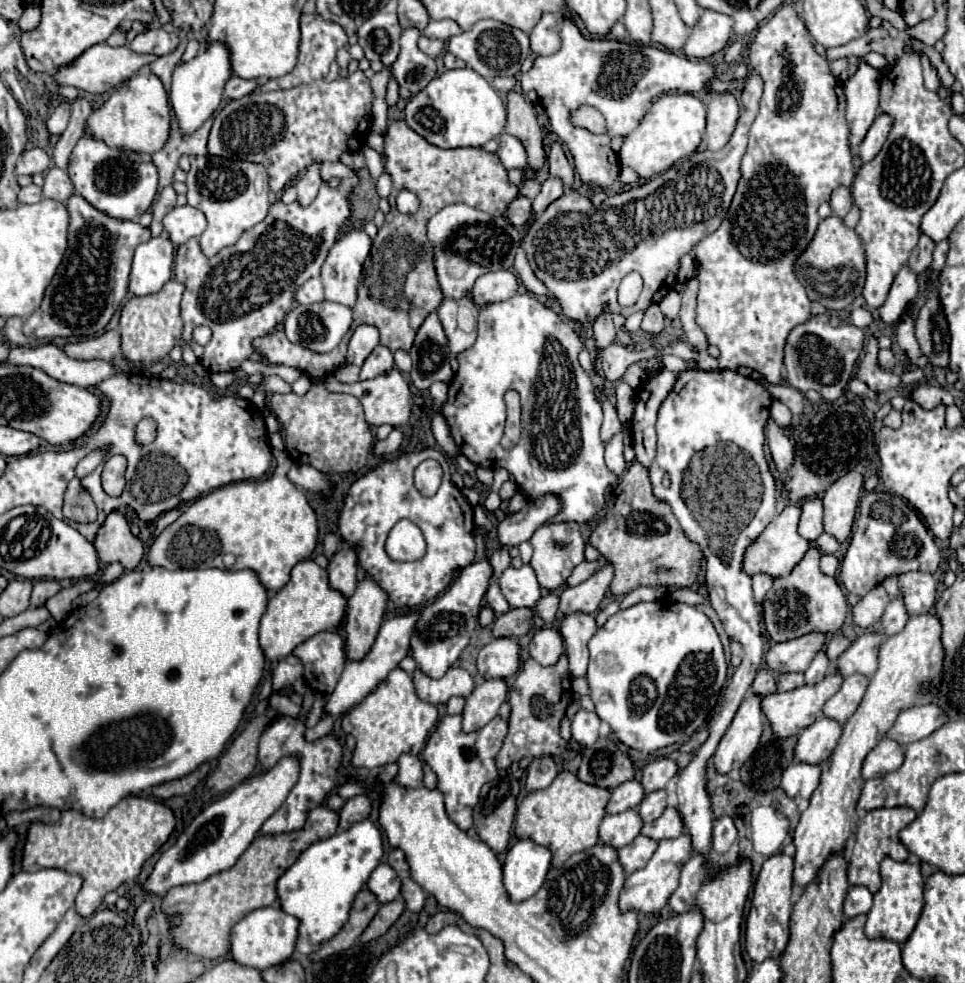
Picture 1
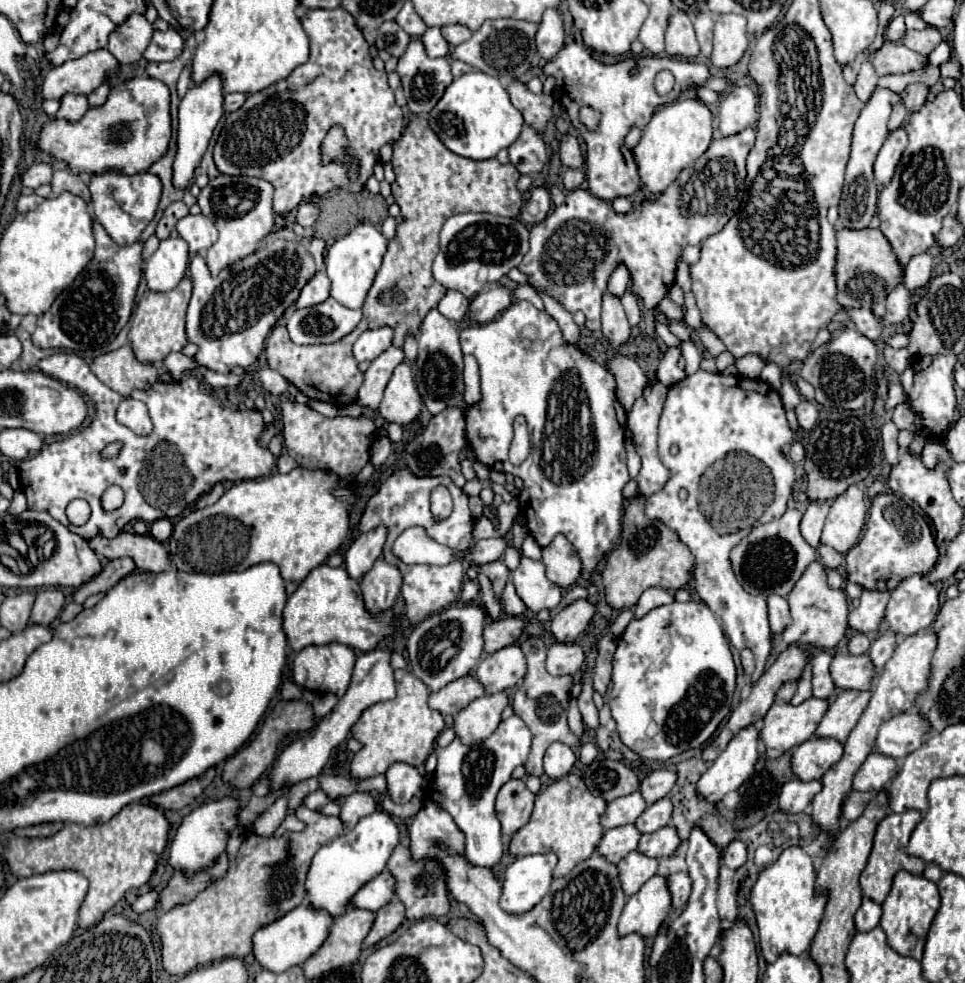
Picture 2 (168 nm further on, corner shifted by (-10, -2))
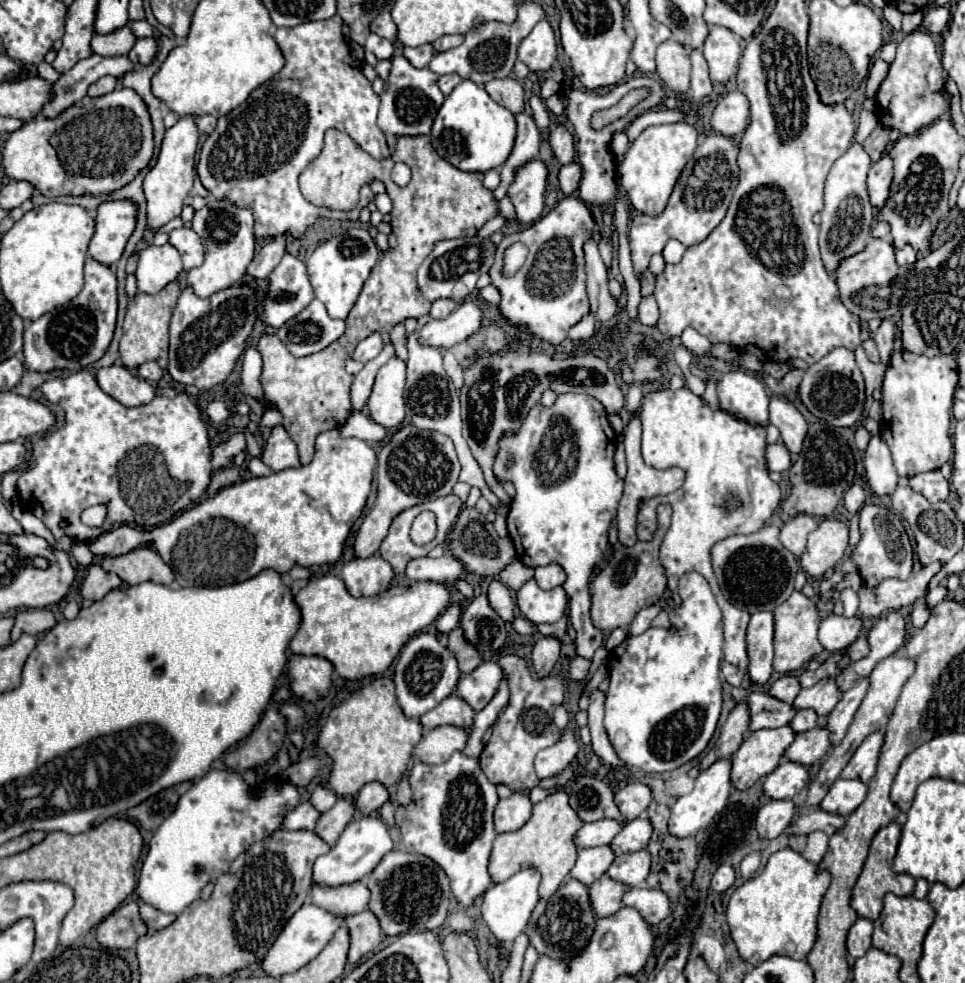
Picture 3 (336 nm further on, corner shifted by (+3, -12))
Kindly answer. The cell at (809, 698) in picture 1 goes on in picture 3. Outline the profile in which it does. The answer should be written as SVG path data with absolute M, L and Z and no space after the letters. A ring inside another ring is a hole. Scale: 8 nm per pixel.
M790 725L750 733L740 749L730 757L732 787L742 791L770 775L780 765L780 757L794 737L796 735L790 731Z

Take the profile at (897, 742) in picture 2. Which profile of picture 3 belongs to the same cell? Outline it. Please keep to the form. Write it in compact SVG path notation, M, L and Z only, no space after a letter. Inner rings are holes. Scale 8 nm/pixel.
M876 731L868 735L852 755L848 765L842 769L840 779L860 779L862 783L868 783L874 777L880 747L882 747L882 733Z

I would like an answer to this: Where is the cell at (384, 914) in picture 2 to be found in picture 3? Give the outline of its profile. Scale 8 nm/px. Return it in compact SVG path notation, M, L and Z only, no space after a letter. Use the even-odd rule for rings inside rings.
M362 911L350 915L346 919L346 927L350 931L350 951L348 963L360 963L368 953L372 953L382 941L382 929L378 927L378 919L374 919L372 911Z

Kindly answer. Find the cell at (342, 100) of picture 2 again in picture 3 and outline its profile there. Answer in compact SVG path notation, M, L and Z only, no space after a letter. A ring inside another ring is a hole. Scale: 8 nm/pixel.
M338 15L326 21L302 23L292 29L276 29L274 39L280 51L284 53L286 63L296 61L298 65L296 69L302 69L304 79L276 79L274 77L250 93L248 99L254 99L254 101L246 101L234 111L230 111L226 117L218 119L214 133L208 135L206 143L202 145L202 155L198 161L198 177L202 185L208 189L208 193L214 195L216 199L228 199L236 207L254 211L254 237L256 239L268 239L268 237L272 239L278 235L292 235L294 239L302 239L306 229L314 225L316 219L326 217L326 219L358 221L360 209L364 209L370 201L374 201L374 193L370 187L364 187L360 191L358 207L348 213L328 211L304 199L304 195L298 189L298 177L308 167L308 163L320 155L324 147L324 131L328 127L336 127L348 133L366 153L370 153L376 159L388 159L390 151L386 145L386 137L382 135L382 129L378 129L378 123L376 123L378 109L380 109L380 97L374 93L372 83L360 71L352 69L354 61L344 41L342 19Z

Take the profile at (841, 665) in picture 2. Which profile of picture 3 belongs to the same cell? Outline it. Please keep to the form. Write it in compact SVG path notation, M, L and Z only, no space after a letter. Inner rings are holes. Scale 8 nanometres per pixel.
M828 677L828 679L818 681L814 687L802 689L794 701L794 709L796 711L812 709L812 711L816 711L816 715L828 715L840 697L842 697L842 693L838 691L836 677Z

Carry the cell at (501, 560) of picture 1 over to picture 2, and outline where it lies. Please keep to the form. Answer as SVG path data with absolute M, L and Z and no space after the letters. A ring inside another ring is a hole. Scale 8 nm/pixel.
M499 559L499 561L493 561L493 563L483 565L481 571L491 579L493 589L495 589L495 595L501 597L501 593L503 593L503 589L505 589L505 583L507 583L507 579L509 579L509 575L511 575L511 571L507 569L507 565Z

